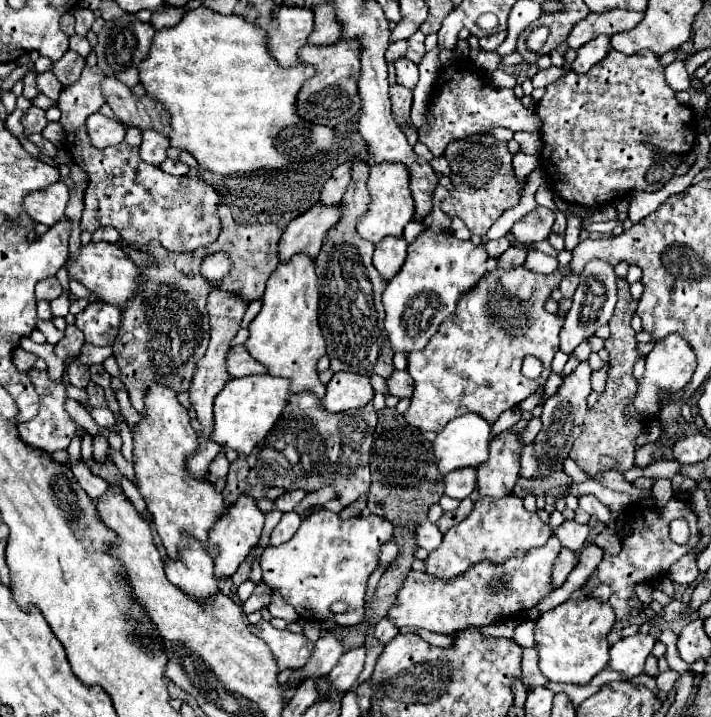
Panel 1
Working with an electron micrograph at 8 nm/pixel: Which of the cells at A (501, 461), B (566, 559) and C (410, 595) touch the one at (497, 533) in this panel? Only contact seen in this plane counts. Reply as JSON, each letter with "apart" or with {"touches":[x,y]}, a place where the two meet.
{"A":{"touches":[496,497]},"B":"apart","C":{"touches":[489,560]}}

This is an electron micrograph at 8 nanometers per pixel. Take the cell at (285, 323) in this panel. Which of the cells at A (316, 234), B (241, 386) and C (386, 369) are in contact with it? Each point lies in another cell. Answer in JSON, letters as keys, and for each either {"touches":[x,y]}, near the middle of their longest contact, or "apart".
{"A":{"touches":[297,253]},"B":{"touches":[283,377]},"C":{"touches":[319,306]}}

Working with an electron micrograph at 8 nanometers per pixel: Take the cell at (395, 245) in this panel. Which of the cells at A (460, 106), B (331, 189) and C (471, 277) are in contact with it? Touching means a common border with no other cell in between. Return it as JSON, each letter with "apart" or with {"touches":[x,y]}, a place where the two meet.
{"A":"apart","B":"apart","C":{"touches":[402,264]}}

